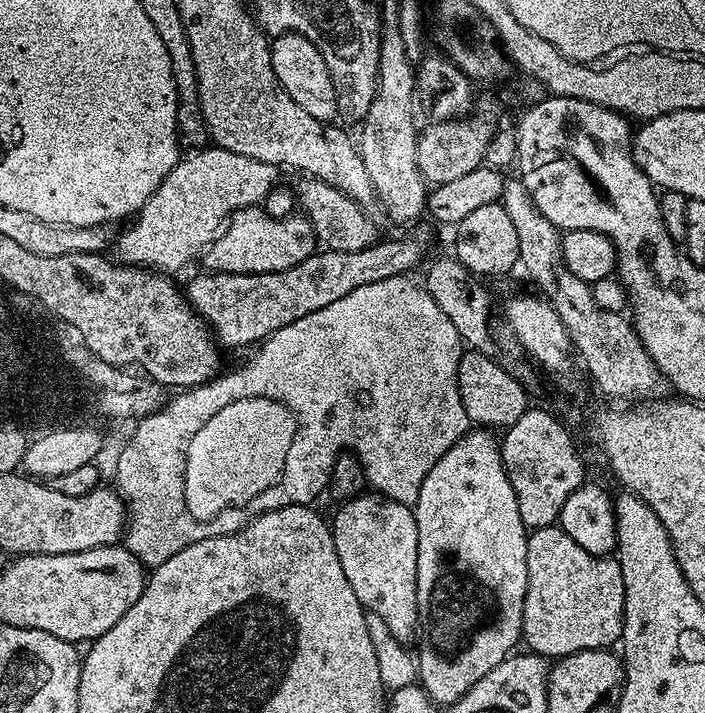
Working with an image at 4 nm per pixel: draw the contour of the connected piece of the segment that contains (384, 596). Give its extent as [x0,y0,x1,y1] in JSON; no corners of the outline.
[330,490,418,642]

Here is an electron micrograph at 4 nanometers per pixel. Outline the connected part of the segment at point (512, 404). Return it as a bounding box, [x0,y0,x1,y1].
[458,351,530,430]

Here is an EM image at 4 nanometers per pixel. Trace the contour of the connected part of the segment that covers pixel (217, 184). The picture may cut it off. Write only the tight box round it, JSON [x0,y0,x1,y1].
[114,146,278,274]

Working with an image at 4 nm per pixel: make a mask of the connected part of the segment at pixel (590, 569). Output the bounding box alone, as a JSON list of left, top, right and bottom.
[522,526,624,658]

